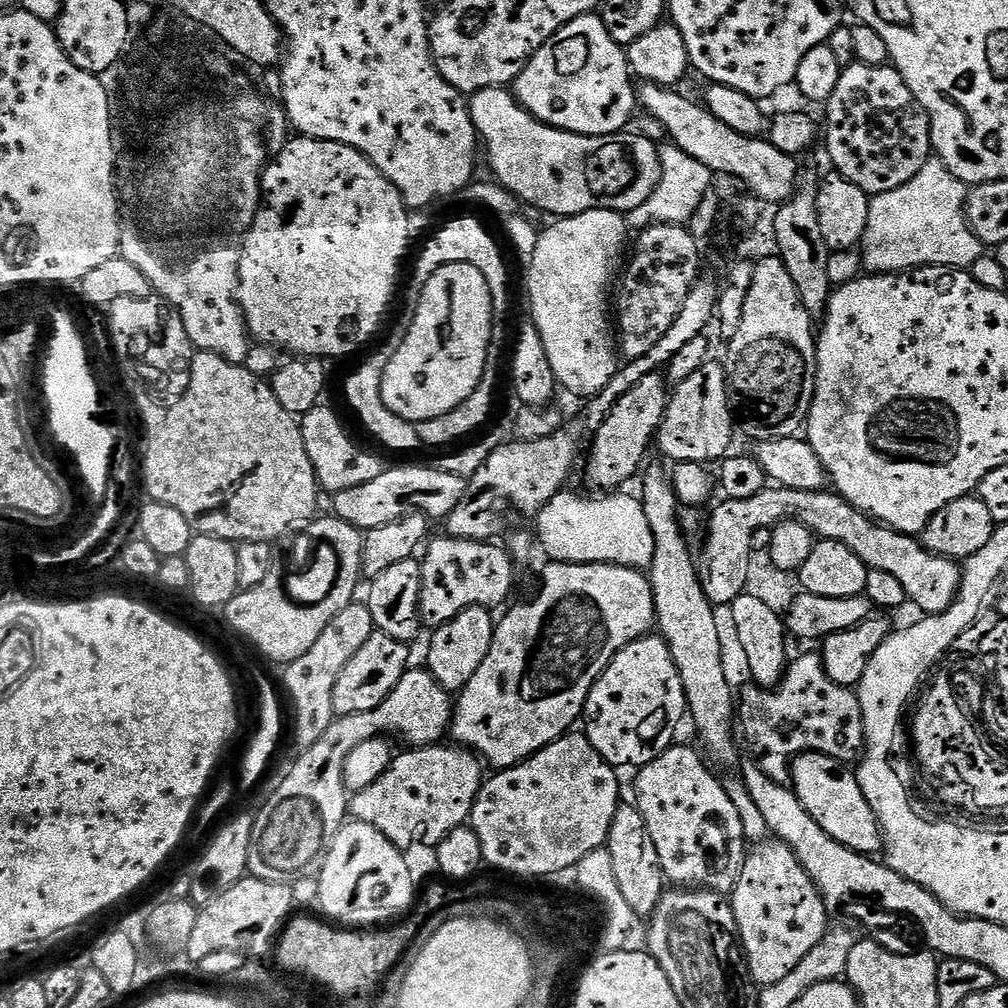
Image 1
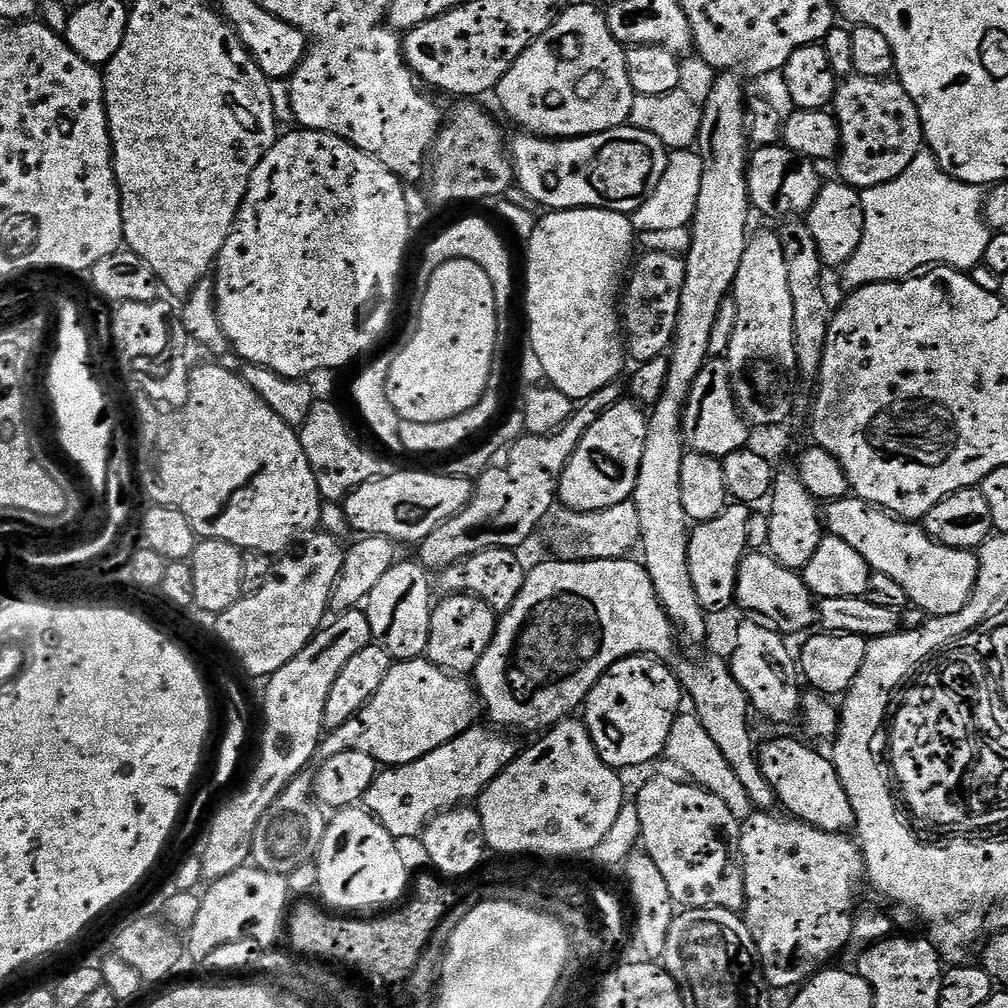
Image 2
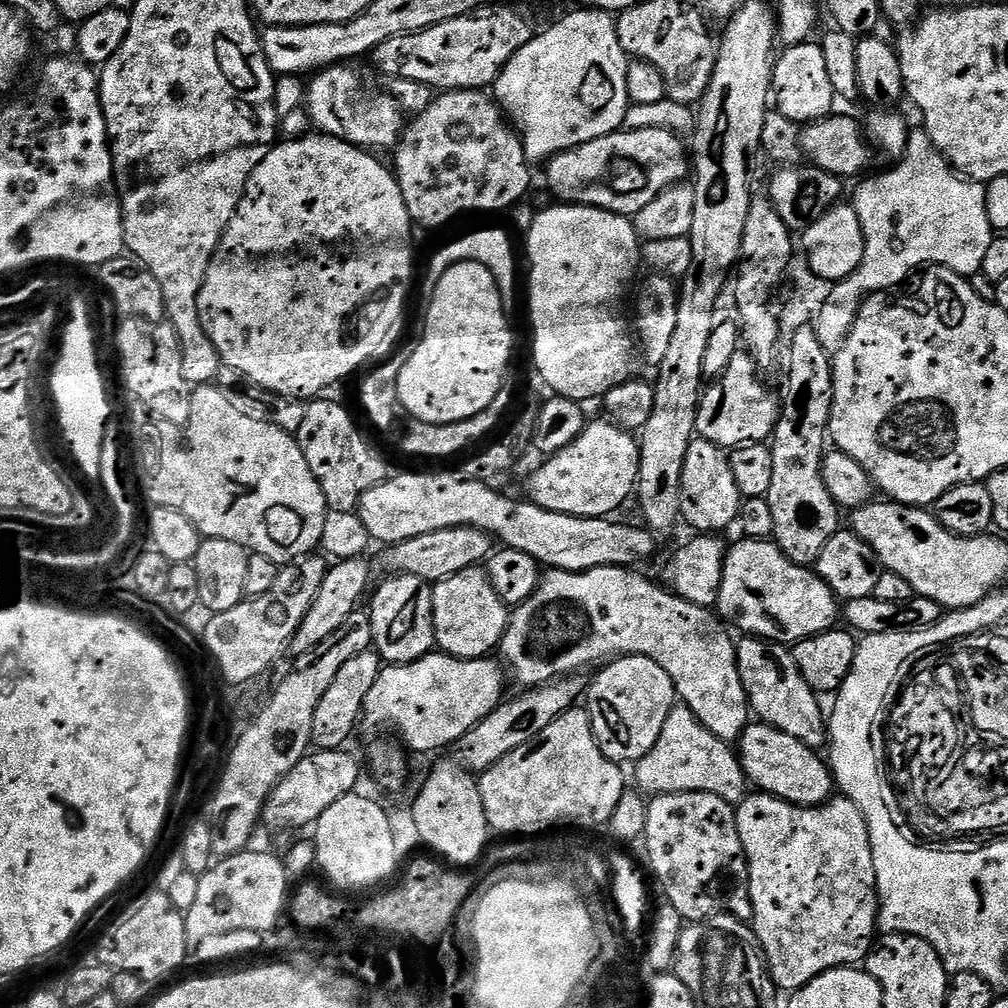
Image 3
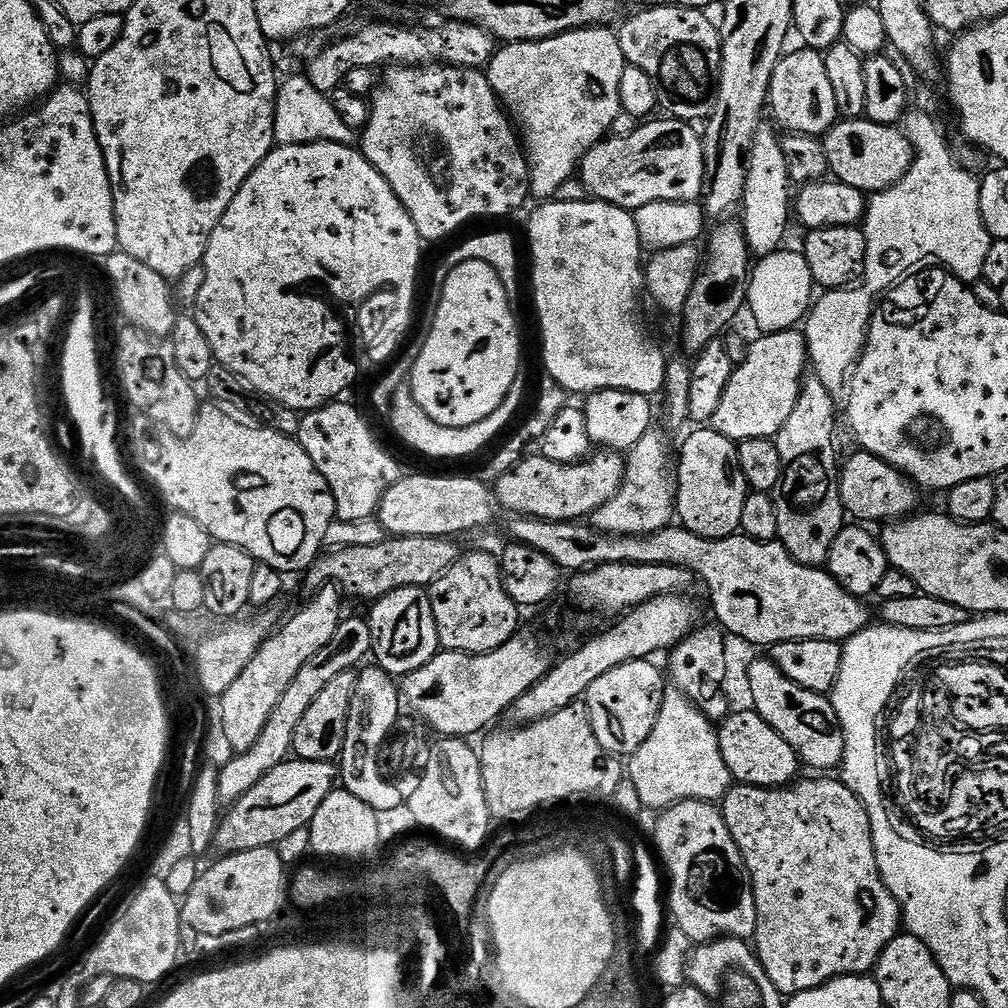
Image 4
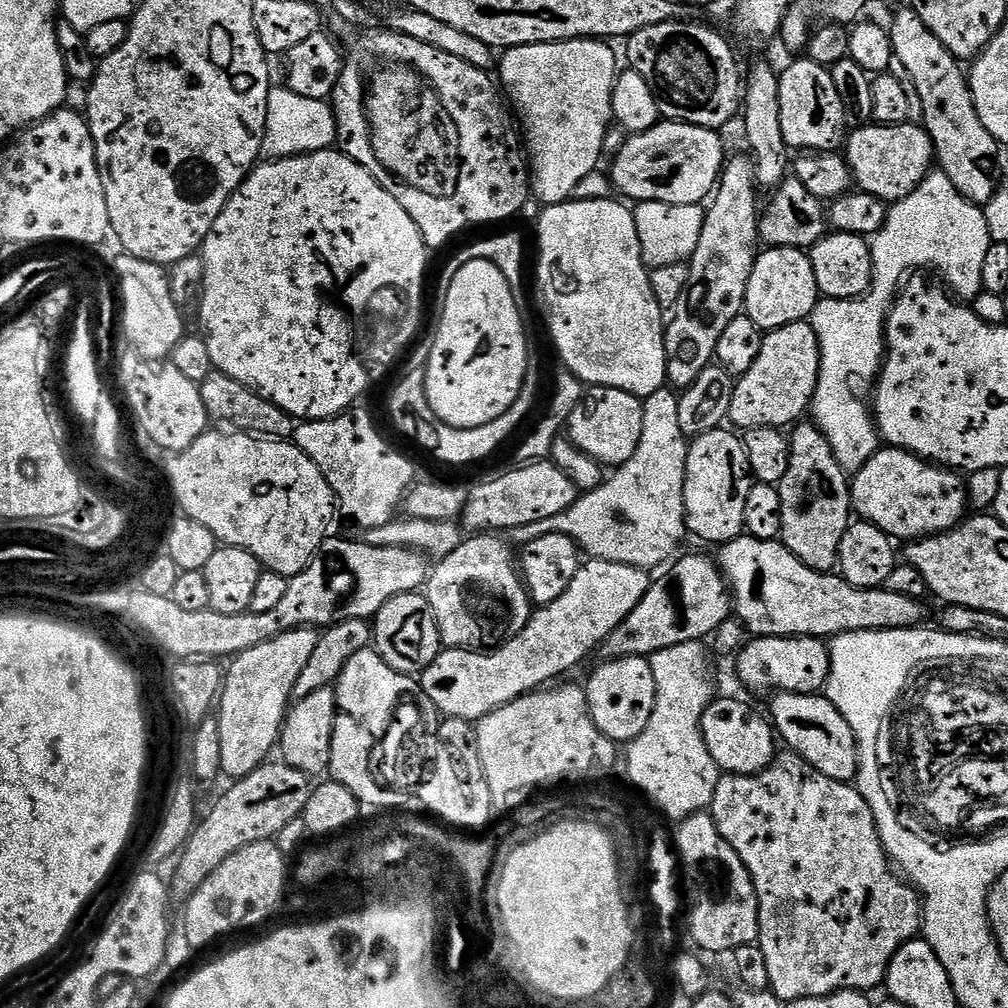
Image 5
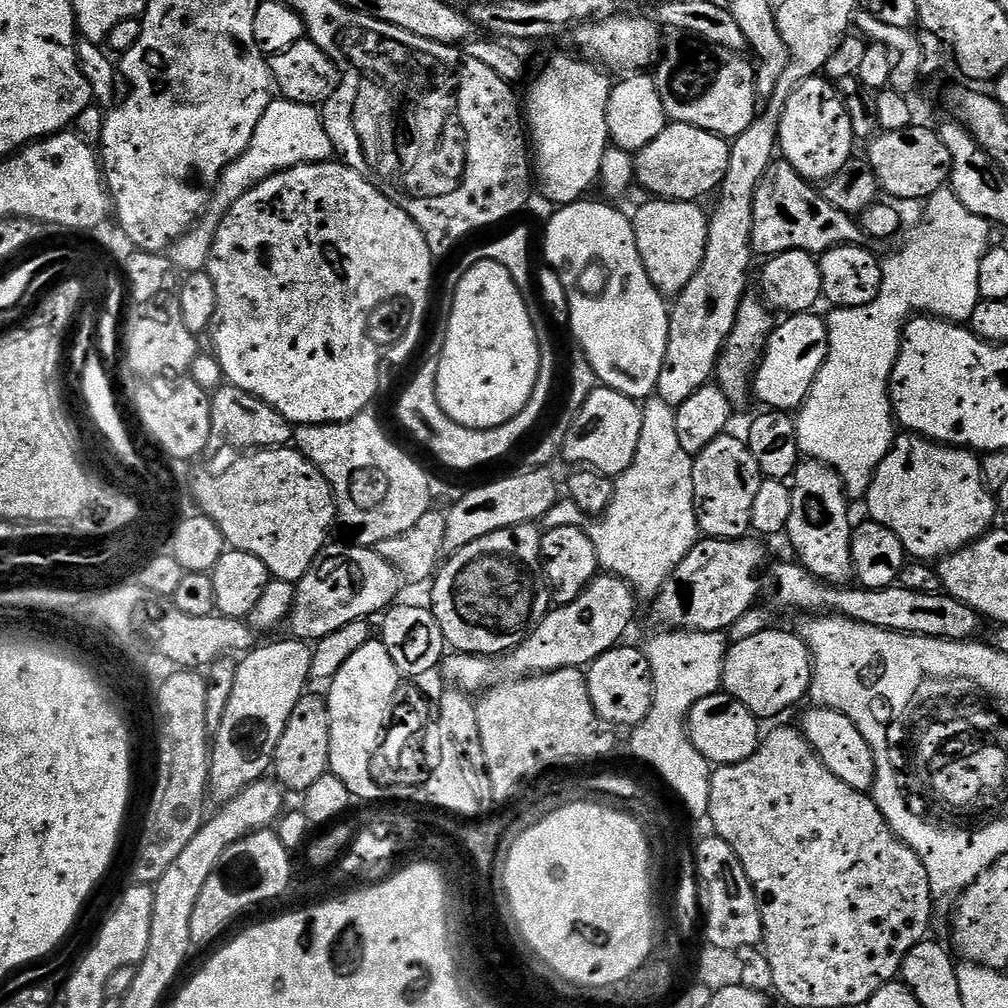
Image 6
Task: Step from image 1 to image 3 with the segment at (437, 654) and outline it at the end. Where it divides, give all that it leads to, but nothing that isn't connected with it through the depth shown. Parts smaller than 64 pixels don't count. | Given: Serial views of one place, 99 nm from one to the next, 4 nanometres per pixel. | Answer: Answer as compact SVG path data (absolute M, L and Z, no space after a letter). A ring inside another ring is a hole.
M483 567L467 568L432 584L432 621L436 648L445 656L478 660L499 649L508 629L510 608L498 598Z

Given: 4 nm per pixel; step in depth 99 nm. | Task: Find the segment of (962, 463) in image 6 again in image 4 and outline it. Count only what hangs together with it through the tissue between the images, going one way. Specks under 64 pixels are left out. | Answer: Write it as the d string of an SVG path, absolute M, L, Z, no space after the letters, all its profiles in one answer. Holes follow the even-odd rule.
M857 451L857 456L852 456L848 461L843 461L842 471L839 473L840 497L844 503L844 511L849 517L857 516L857 521L880 520L891 522L907 518L917 511L916 492L907 476L882 462L877 456L868 452ZM916 491L916 492L915 492Z

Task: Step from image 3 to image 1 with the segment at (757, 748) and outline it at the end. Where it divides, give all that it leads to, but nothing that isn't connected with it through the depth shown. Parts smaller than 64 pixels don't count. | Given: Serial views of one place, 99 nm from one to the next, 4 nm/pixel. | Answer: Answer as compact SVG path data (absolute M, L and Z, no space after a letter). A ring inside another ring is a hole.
M804 752L792 762L790 784L794 789L798 802L842 846L855 852L876 854L881 851L882 837L880 824L876 821L874 810L870 810L870 802L866 802L866 794L862 794L862 786L856 781L856 773L846 769L845 761L836 760L821 752Z

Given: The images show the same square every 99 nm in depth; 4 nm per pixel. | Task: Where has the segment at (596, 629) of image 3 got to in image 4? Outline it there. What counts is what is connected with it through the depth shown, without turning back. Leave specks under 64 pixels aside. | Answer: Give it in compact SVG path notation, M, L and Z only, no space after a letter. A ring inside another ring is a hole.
M701 626L670 652L671 683L679 692L686 694L686 698L693 700L702 710L702 714L706 714L706 718L713 722L723 722L730 715L728 696L724 693L724 683L730 676L730 669L726 666L724 635L719 627Z

